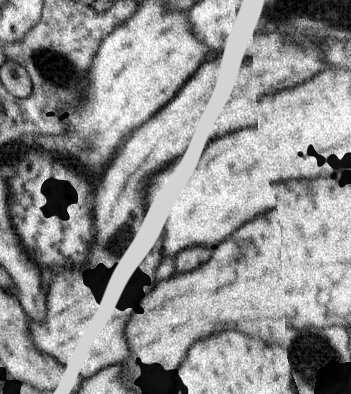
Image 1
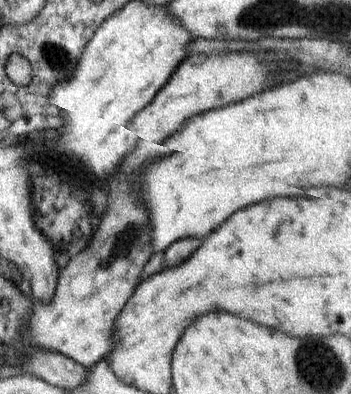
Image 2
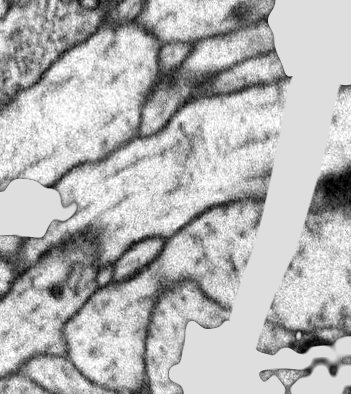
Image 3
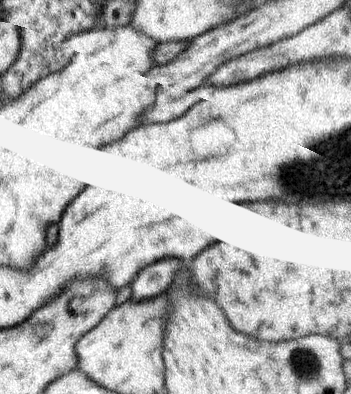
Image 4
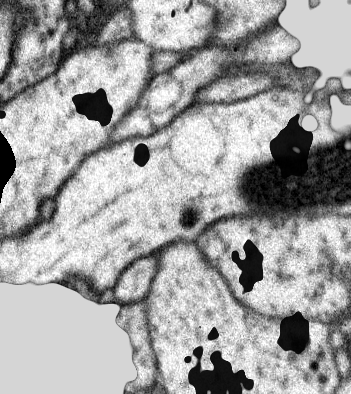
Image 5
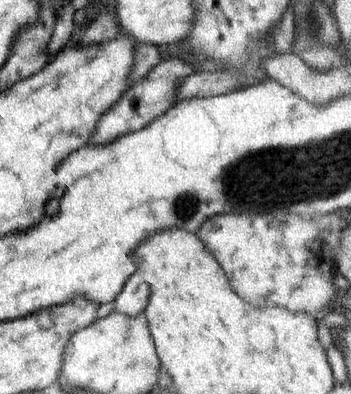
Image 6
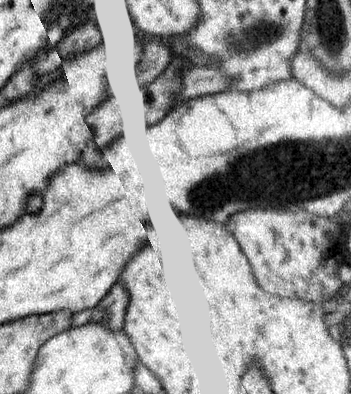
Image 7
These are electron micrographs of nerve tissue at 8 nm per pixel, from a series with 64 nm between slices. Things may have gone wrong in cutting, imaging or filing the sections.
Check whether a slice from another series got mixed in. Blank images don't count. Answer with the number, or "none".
none

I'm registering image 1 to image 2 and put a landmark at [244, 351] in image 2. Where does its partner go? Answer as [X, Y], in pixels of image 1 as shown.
[244, 363]

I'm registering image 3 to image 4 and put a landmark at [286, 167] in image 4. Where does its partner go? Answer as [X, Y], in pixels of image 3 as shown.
[256, 167]

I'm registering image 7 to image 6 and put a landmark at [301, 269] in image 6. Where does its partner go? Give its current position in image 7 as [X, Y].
[318, 263]

